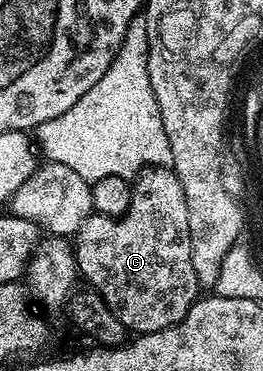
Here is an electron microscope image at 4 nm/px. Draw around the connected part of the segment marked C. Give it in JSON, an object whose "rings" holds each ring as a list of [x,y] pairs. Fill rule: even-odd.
{"rings":[[[151,166],[139,172],[126,212],[117,218],[91,214],[72,243],[81,279],[102,295],[131,333],[145,334],[179,324],[199,299],[196,270],[192,270],[188,202],[173,167]]]}

